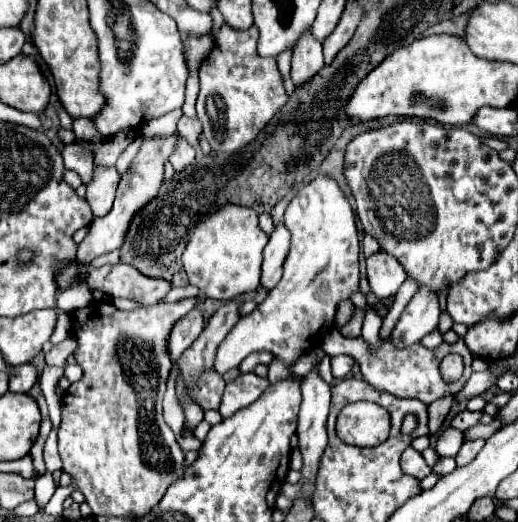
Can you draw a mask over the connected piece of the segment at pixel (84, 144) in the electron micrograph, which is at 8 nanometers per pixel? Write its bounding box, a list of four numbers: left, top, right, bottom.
[62,118,106,185]

